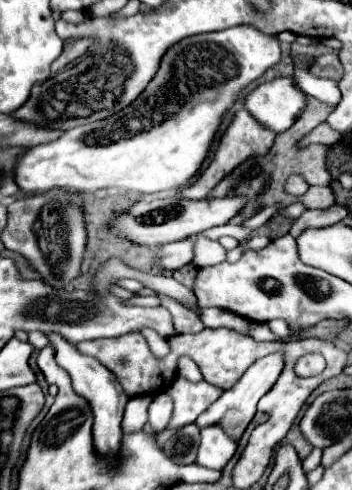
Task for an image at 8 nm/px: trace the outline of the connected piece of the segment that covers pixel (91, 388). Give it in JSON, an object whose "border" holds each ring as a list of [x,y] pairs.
{"border":[[[44,333],[48,337],[48,345],[54,349],[56,363],[70,375],[72,387],[78,395],[88,399],[92,411],[94,411],[94,447],[100,455],[118,455],[120,453],[120,443],[122,443],[122,415],[124,407],[128,403],[128,397],[124,395],[118,379],[94,357],[80,353],[72,343],[68,343],[62,335],[58,333]]]}

